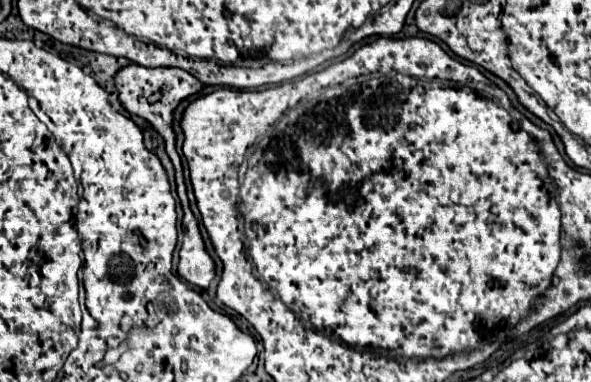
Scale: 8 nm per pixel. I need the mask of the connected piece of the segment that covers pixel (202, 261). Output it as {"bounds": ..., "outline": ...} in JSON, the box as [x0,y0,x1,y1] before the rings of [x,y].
{"bounds":[178,215,214,289],"outline":[[[188,215],[184,217],[182,225],[184,225],[184,241],[180,249],[178,275],[194,287],[208,289],[208,285],[214,279],[214,261],[206,253],[196,219]]]}

